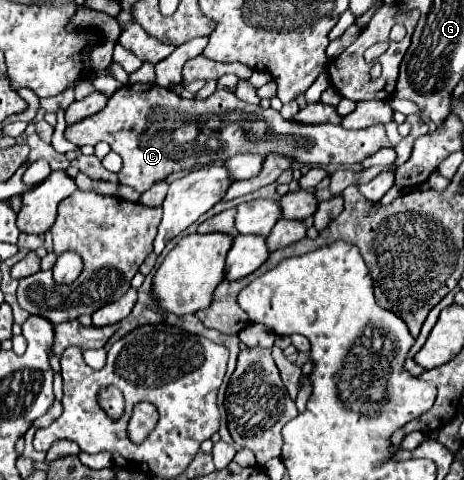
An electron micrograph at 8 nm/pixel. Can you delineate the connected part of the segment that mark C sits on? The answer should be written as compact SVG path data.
M127 84L119 88L107 102L107 106L93 114L91 118L85 118L83 122L75 126L65 128L65 138L73 142L75 146L95 146L97 142L107 142L113 152L117 152L123 158L123 166L119 170L119 182L135 188L137 192L145 192L151 188L155 180L165 180L169 174L179 170L191 170L197 166L207 166L215 162L223 162L233 158L235 154L259 154L267 158L269 154L279 154L285 158L291 158L293 162L303 164L357 164L359 158L365 158L367 154L377 152L377 148L391 146L383 124L373 124L363 130L351 130L345 132L339 124L303 124L285 120L277 110L273 108L261 108L253 104L245 104L229 90L215 90L207 100L185 100L179 98L173 90L161 88L157 84Z

